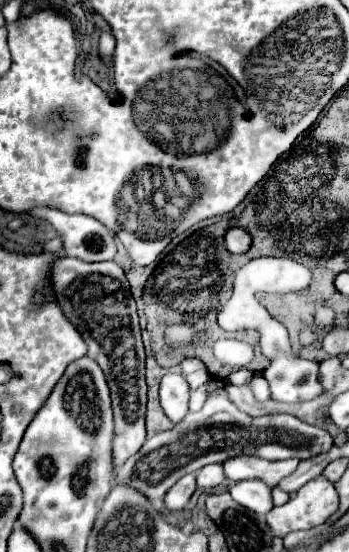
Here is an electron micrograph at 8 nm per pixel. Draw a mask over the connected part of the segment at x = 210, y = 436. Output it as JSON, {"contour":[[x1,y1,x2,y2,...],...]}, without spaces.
{"contour":[[214,388,208,394,206,404,200,412,186,414,182,422,178,422,172,430,160,432,144,442,144,446,126,460,116,472,116,484,132,486,140,490,150,502,164,498,164,494,188,472,200,470,200,466,212,462,224,462,226,458,234,458,238,454,262,456,268,460,282,458,298,458,308,460,316,454,328,452,332,446,332,436,316,426,310,426,298,420,292,414,268,414,260,418,252,418,240,412,228,398,226,388]]}

